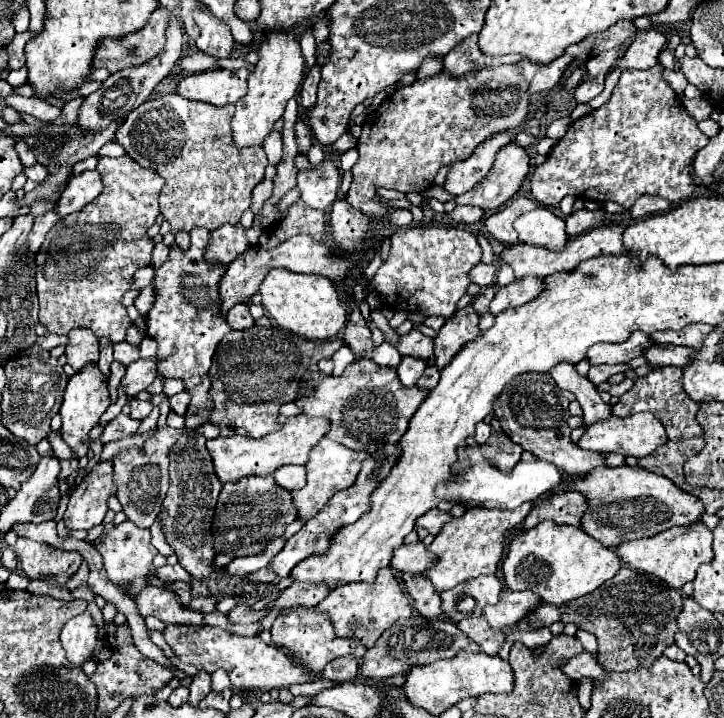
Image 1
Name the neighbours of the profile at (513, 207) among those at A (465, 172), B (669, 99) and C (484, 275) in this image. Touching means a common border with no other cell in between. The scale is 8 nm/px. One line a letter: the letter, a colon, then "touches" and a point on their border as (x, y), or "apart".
A: apart
B: touches (534, 200)
C: apart

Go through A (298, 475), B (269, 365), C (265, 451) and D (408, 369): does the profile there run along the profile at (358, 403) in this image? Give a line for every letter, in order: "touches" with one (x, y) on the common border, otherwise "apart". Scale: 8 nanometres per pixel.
A: apart
B: touches (299, 386)
C: touches (320, 417)
D: touches (401, 382)

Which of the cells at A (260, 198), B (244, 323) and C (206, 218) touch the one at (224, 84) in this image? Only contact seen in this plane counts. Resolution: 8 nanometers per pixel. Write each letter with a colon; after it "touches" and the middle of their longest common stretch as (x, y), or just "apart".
A: apart
B: apart
C: touches (203, 101)

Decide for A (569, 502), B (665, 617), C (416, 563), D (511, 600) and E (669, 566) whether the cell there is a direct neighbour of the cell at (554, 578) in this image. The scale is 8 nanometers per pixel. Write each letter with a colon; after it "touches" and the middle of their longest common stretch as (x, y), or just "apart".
A: touches (553, 521)
B: touches (599, 586)
C: apart
D: touches (525, 590)
E: touches (617, 556)

